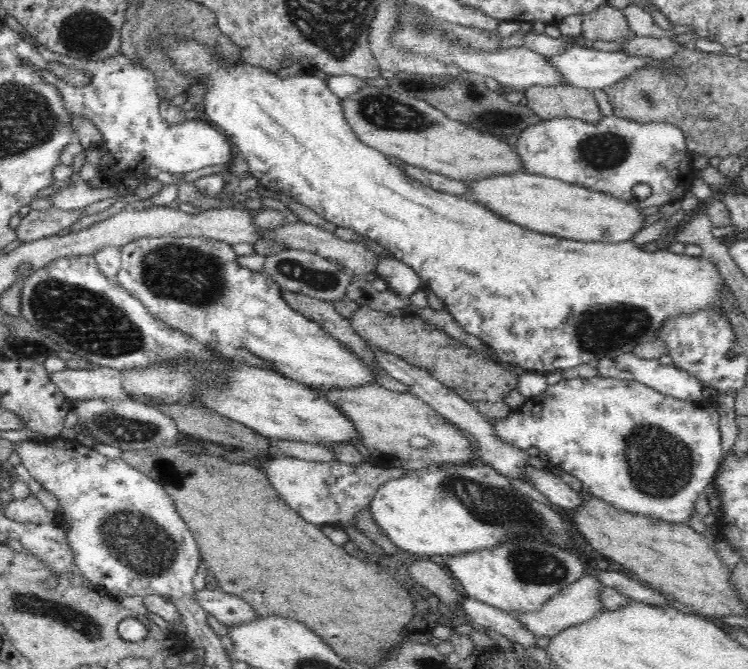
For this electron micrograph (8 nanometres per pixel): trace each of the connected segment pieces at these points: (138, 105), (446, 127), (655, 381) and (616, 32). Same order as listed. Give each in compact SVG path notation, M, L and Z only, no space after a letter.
M38 43L37 51L48 63L56 61L66 68L74 67L90 75L90 84L82 86L68 84L62 78L46 82L58 89L72 118L88 118L101 132L102 143L97 149L102 158L101 177L112 187L123 185L126 178L143 182L149 178L150 168L169 172L170 175L185 175L207 166L223 165L227 169L232 164L235 155L233 144L207 121L196 117L178 126L170 126L159 109L155 76L148 69L132 63L122 53L104 60L77 59L52 52L42 43Z
M366 85L341 99L341 103L347 123L356 136L366 146L388 158L396 157L411 166L464 182L526 171L516 148L500 136L468 128L460 121L448 118L425 100L418 100L393 86L378 88Z
M629 352L620 356L606 357L599 361L598 375L604 378L619 378L624 380L635 380L662 392L662 394L679 399L698 401L700 403L710 403L706 401L702 394L702 383L694 378L688 371L676 368L664 359L644 359L639 358L635 353Z
M608 2L582 16L581 35L588 43L595 40L624 41L633 36L624 11L608 4Z

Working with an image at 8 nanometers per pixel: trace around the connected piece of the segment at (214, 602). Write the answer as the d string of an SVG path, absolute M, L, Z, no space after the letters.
M220 588L195 590L195 599L208 615L214 616L228 629L232 625L247 623L260 617L243 598L222 592Z

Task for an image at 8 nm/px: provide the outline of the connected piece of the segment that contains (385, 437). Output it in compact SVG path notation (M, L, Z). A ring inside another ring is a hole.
M364 383L343 389L316 389L354 423L364 446L370 450L375 463L380 466L413 471L432 465L462 465L476 458L476 450L470 445L468 438L430 405L413 394L393 391L378 383ZM415 436L426 437L428 445L422 448L412 447L410 439Z

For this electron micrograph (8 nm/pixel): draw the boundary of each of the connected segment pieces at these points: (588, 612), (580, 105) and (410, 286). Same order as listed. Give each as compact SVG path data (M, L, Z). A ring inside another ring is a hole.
M584 576L575 583L569 584L560 592L551 596L537 611L514 614L526 629L530 630L536 639L542 637L554 637L558 632L575 624L585 623L588 619L596 616L603 608L599 599L599 592L606 586L597 579L597 576Z
M534 85L523 90L527 105L540 118L572 117L594 124L602 118L589 89L572 85Z
M378 256L374 273L385 280L388 288L402 298L410 297L422 288L421 276L395 257Z

